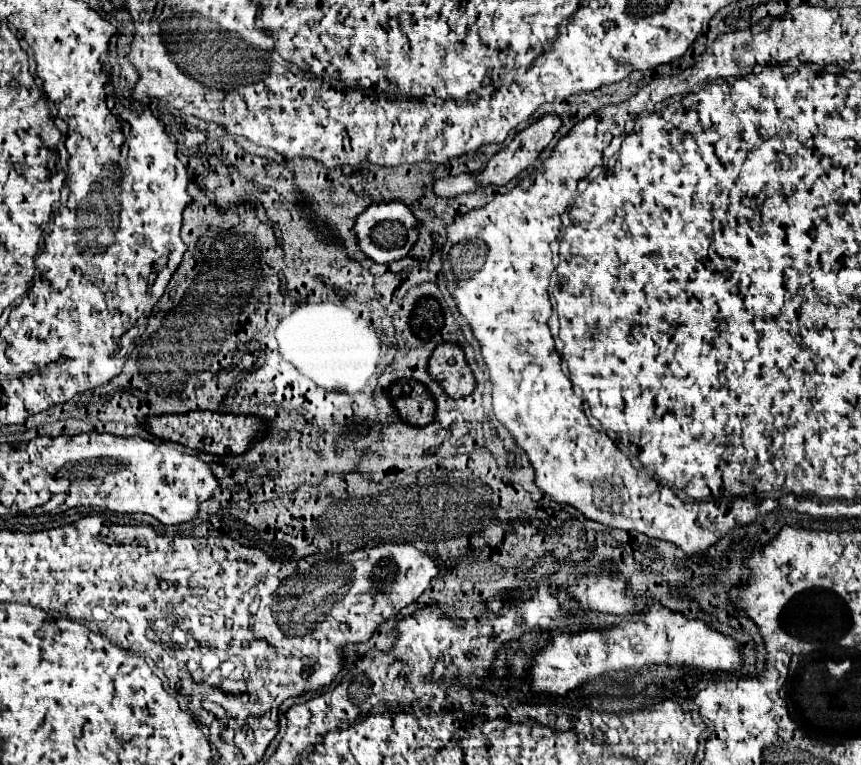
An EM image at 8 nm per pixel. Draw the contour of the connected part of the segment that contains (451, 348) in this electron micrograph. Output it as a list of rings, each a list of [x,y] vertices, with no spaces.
[[[443,343],[433,351],[429,359],[429,371],[453,399],[467,397],[477,385],[465,361],[465,351],[455,343]]]

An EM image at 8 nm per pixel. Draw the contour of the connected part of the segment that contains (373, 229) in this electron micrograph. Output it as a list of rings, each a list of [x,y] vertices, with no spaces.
[[[401,201],[391,203],[375,203],[361,217],[357,217],[355,233],[359,239],[359,247],[371,257],[375,263],[391,263],[407,257],[411,247],[419,239],[419,219],[411,213],[411,209]]]

